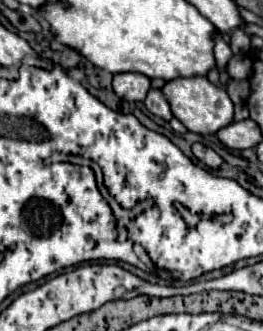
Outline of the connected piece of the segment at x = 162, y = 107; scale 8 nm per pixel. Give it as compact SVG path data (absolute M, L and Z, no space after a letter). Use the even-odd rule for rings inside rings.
M149 90L147 98L145 98L145 108L147 108L151 114L155 114L155 116L159 116L159 118L163 118L163 120L167 120L167 122L173 118L171 108L169 108L167 100L163 98L161 90Z

